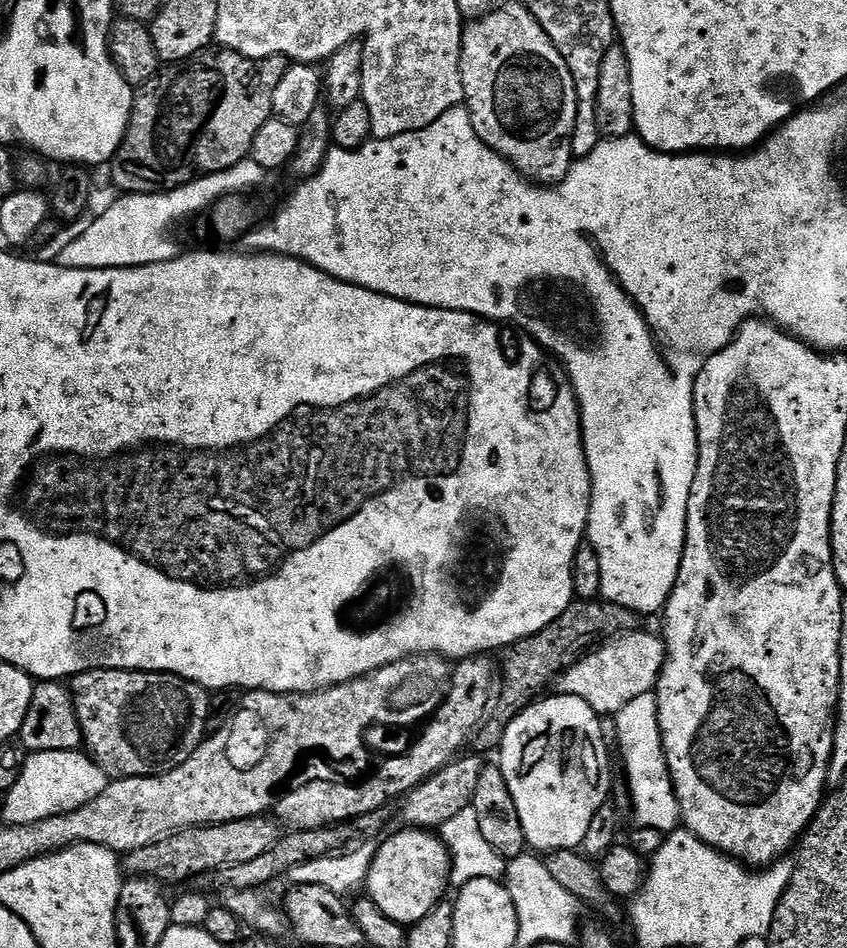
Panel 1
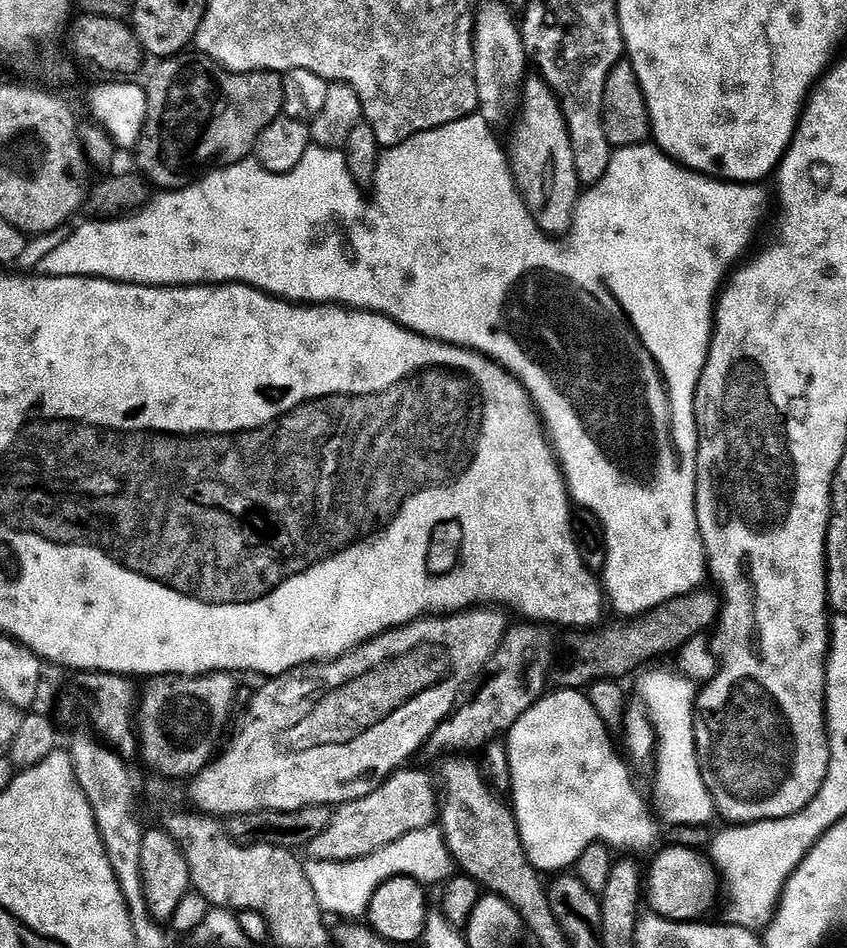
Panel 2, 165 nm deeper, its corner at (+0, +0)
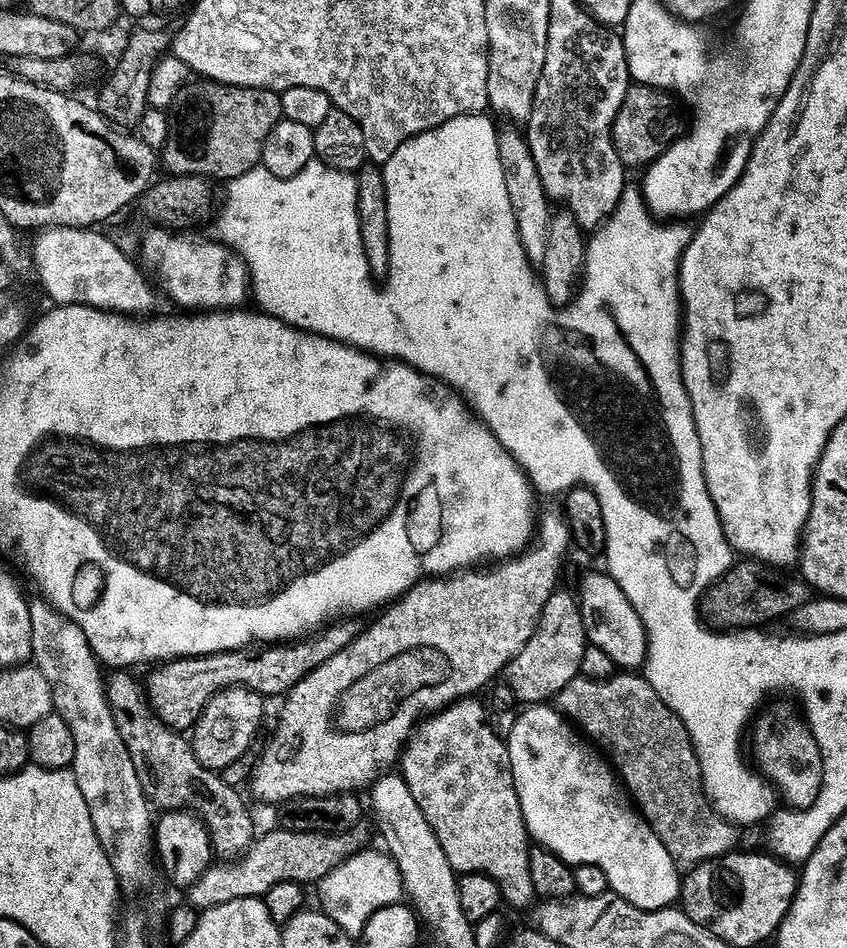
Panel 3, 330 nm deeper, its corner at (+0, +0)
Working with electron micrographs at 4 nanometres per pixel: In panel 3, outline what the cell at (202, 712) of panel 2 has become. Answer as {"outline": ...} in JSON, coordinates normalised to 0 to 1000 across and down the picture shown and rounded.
{"outline":[[[267,726],[259,730],[243,744],[230,768],[224,772],[227,792],[234,804],[238,804],[238,808],[250,814],[263,815],[276,804],[289,801],[302,781],[302,771],[312,759],[312,743],[313,735],[302,730],[293,730],[289,726]]]}

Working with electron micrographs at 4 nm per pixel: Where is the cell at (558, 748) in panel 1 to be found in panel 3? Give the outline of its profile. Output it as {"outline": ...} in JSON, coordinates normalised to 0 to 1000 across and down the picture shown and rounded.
{"outline":[[[623,745],[617,749],[620,750],[619,752],[615,750],[613,754],[610,754],[609,765],[607,766],[607,770],[600,773],[597,784],[600,786],[600,794],[602,795],[602,804],[604,805],[607,825],[612,833],[612,842],[616,846],[616,859],[623,872],[625,883],[627,883],[636,893],[649,896],[655,903],[664,904],[671,911],[677,914],[694,912],[697,915],[708,915],[715,922],[719,938],[739,951],[744,951],[753,960],[776,962],[783,958],[795,957],[803,948],[803,938],[805,936],[804,917],[800,915],[798,907],[791,905],[791,897],[786,897],[786,892],[782,892],[777,880],[772,880],[770,872],[760,866],[760,862],[757,861],[754,855],[749,851],[747,845],[744,843],[737,828],[732,826],[732,820],[727,818],[723,807],[672,763],[666,752],[655,746]]]}

